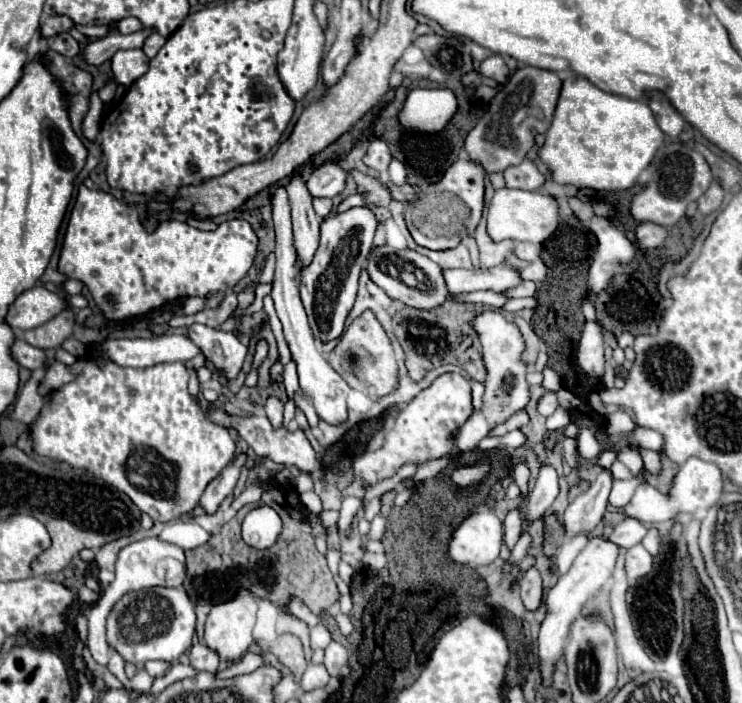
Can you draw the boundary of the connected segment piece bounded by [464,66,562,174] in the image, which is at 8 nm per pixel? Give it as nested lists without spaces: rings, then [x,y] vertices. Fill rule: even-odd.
[[[520,66],[508,78],[508,82],[502,84],[502,90],[490,100],[488,112],[468,132],[464,142],[468,158],[480,164],[486,170],[486,174],[504,172],[508,166],[520,164],[526,152],[534,146],[536,132],[544,134],[548,130],[556,110],[560,88],[562,80],[556,72],[534,66]]]

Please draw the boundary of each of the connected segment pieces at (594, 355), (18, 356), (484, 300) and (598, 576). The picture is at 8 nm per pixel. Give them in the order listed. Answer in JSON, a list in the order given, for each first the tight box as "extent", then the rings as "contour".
[{"extent":[578,322,604,374],"contour":[[[584,322],[584,330],[578,342],[578,364],[586,374],[604,374],[604,336],[598,322]]]},{"extent":[10,338,46,370],"contour":[[[16,338],[16,340],[14,340],[10,352],[12,352],[12,358],[14,358],[20,366],[24,366],[24,368],[28,368],[28,370],[40,368],[40,366],[44,364],[44,360],[46,360],[46,354],[44,354],[40,348],[30,346],[30,344],[24,342],[22,338]]]},{"extent":[454,292,506,308],"contour":[[[468,292],[468,294],[460,294],[460,296],[454,296],[454,300],[458,302],[472,302],[472,304],[480,304],[480,306],[488,306],[488,308],[500,308],[504,306],[506,298],[500,296],[498,292]]]},{"extent":[538,538,620,686],"contour":[[[604,538],[588,540],[586,548],[578,554],[572,568],[564,576],[560,576],[556,586],[546,594],[546,618],[544,618],[544,622],[540,626],[540,634],[538,634],[538,672],[542,678],[542,686],[552,684],[556,664],[560,662],[562,650],[568,640],[570,626],[580,616],[580,610],[586,604],[586,600],[592,594],[596,594],[600,590],[600,586],[612,576],[612,570],[614,570],[616,558],[618,558],[618,550],[620,548],[616,544],[612,544],[610,540],[604,540]]]}]

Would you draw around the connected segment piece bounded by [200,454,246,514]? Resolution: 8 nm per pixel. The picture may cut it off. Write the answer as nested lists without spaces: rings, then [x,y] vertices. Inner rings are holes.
[[[238,454],[236,460],[228,468],[224,468],[220,472],[220,476],[216,476],[206,486],[206,490],[204,490],[202,498],[200,498],[200,506],[202,506],[202,510],[206,514],[214,514],[218,510],[218,506],[222,504],[222,500],[232,494],[232,490],[234,490],[234,486],[238,482],[238,476],[240,476],[240,468],[244,466],[244,462],[246,462],[246,454]]]

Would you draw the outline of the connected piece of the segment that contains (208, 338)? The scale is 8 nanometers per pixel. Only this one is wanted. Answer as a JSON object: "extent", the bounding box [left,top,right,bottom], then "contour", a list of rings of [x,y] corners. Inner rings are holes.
{"extent":[188,324,248,380],"contour":[[[192,324],[188,328],[188,336],[196,346],[202,348],[218,372],[222,372],[228,380],[236,378],[248,348],[234,334],[204,324]]]}

